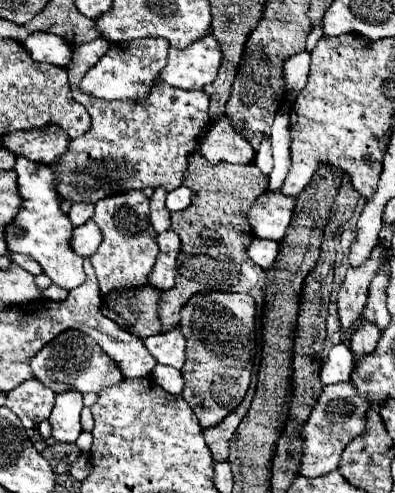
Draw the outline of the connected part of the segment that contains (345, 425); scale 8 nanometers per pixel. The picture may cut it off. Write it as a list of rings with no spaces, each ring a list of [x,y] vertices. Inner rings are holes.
[[[350,381],[326,385],[318,397],[316,407],[312,409],[308,421],[302,427],[304,429],[304,435],[302,435],[304,445],[302,445],[298,473],[304,477],[320,477],[320,475],[328,475],[330,471],[334,471],[338,467],[344,447],[356,435],[360,435],[360,431],[364,431],[364,425],[366,425],[364,413],[368,409],[370,409],[370,403],[356,393],[356,389]]]

